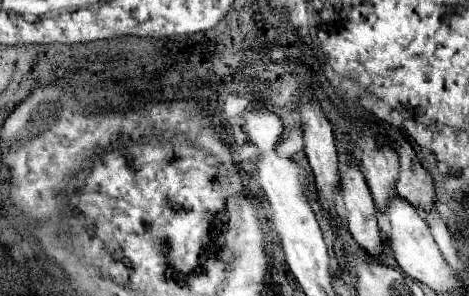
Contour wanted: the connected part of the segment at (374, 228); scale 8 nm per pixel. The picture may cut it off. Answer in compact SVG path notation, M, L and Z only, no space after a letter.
M355 164L341 168L341 196L347 208L347 228L359 248L363 248L371 258L383 252L383 240L379 236L377 212L369 192L369 186Z

